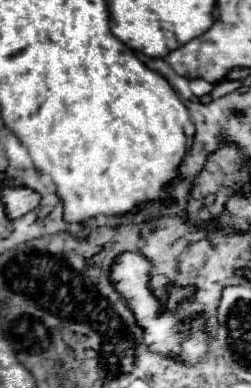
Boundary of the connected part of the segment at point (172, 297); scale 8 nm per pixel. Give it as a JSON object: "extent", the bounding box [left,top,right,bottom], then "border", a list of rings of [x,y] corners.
{"extent":[112,253,208,363],"border":[[[124,253],[124,255],[120,255],[120,259],[116,259],[116,263],[112,265],[112,283],[120,291],[120,295],[124,295],[128,307],[132,307],[136,321],[144,329],[144,341],[150,347],[150,351],[176,355],[178,361],[184,361],[184,363],[198,363],[204,357],[204,353],[208,349],[208,337],[204,333],[204,319],[202,317],[194,319],[190,331],[182,333],[182,331],[178,331],[178,321],[174,317],[174,305],[178,301],[190,299],[194,293],[194,287],[184,287],[184,289],[168,287],[168,301],[162,305],[148,289],[148,283],[150,283],[148,259],[144,259],[142,255],[136,255],[136,253]]]}

